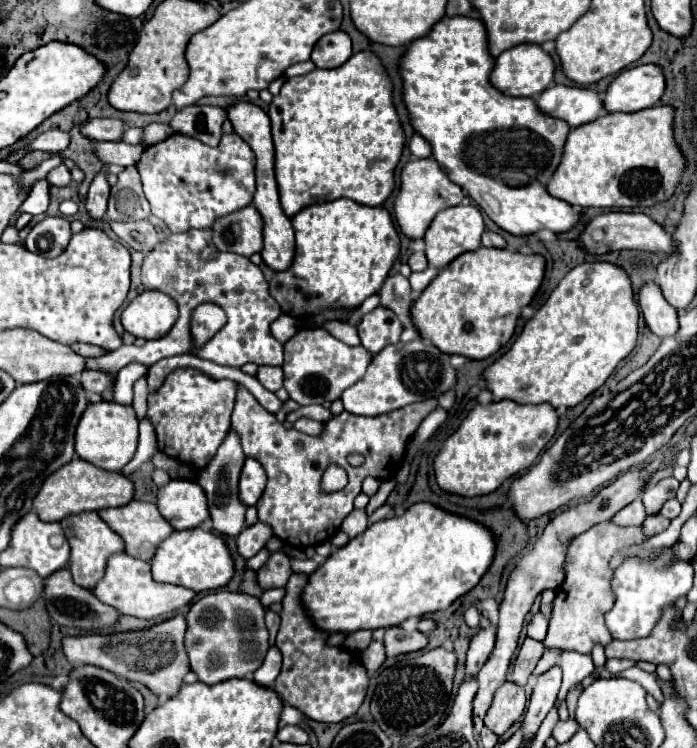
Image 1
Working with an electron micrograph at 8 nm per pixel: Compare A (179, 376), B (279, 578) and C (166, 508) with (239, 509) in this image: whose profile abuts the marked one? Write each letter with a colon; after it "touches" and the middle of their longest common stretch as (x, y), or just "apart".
A: touches (215, 452)
B: apart
C: touches (205, 495)

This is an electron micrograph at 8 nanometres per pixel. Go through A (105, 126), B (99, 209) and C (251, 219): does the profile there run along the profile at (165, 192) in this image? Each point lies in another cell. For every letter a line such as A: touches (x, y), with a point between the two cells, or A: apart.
A: apart
B: apart
C: touches (230, 213)

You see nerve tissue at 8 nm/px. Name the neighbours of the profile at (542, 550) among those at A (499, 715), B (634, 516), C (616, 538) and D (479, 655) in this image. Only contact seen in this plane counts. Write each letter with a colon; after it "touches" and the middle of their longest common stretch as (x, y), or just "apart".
A: touches (491, 701)
B: touches (621, 508)
C: touches (568, 547)
D: touches (489, 654)

